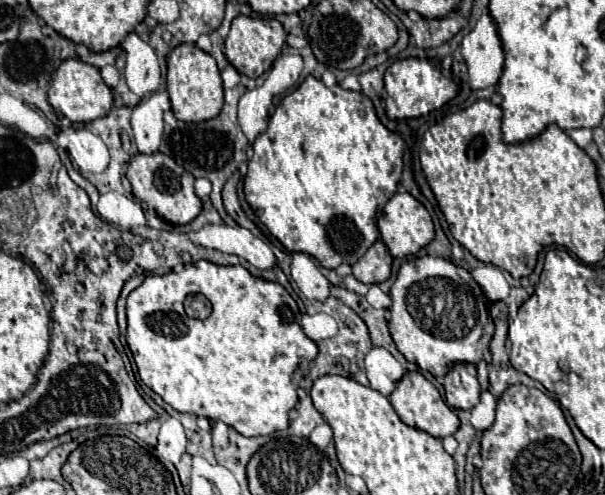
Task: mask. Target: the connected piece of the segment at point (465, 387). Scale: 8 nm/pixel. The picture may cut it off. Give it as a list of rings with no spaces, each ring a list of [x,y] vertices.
[[[455,365],[443,381],[445,399],[453,409],[471,409],[479,401],[479,381],[469,375],[465,365]]]

